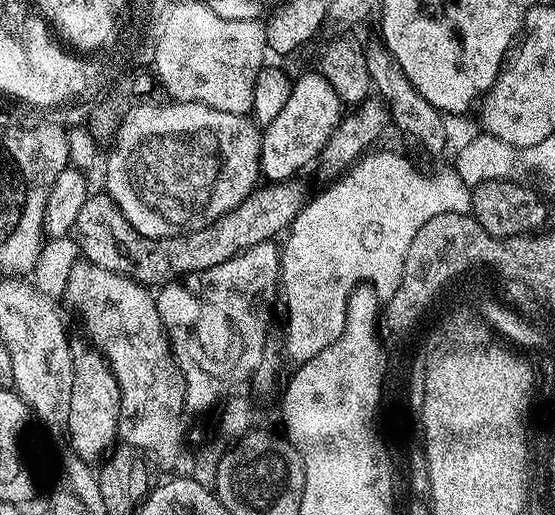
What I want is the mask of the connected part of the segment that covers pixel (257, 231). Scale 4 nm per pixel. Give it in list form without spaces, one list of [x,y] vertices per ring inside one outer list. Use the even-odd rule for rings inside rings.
[[[291,178],[261,183],[249,192],[243,202],[234,206],[226,214],[222,214],[213,224],[207,224],[192,232],[181,232],[174,236],[143,236],[122,214],[122,210],[112,201],[111,196],[107,194],[89,195],[84,201],[82,210],[78,210],[74,236],[80,239],[80,248],[88,255],[85,257],[91,263],[98,264],[111,272],[129,276],[132,280],[137,280],[145,286],[163,286],[194,271],[208,270],[220,262],[227,262],[248,247],[271,241],[279,232],[280,235],[287,233],[292,223],[296,221],[296,215],[300,213],[306,203],[304,188],[298,181],[299,179]]]

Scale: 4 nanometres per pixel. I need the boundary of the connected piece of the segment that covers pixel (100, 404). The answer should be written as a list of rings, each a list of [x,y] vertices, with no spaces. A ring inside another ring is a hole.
[[[77,347],[73,358],[73,390],[66,439],[72,443],[71,451],[87,462],[96,462],[113,447],[115,431],[119,429],[119,384],[104,353],[95,347]]]

